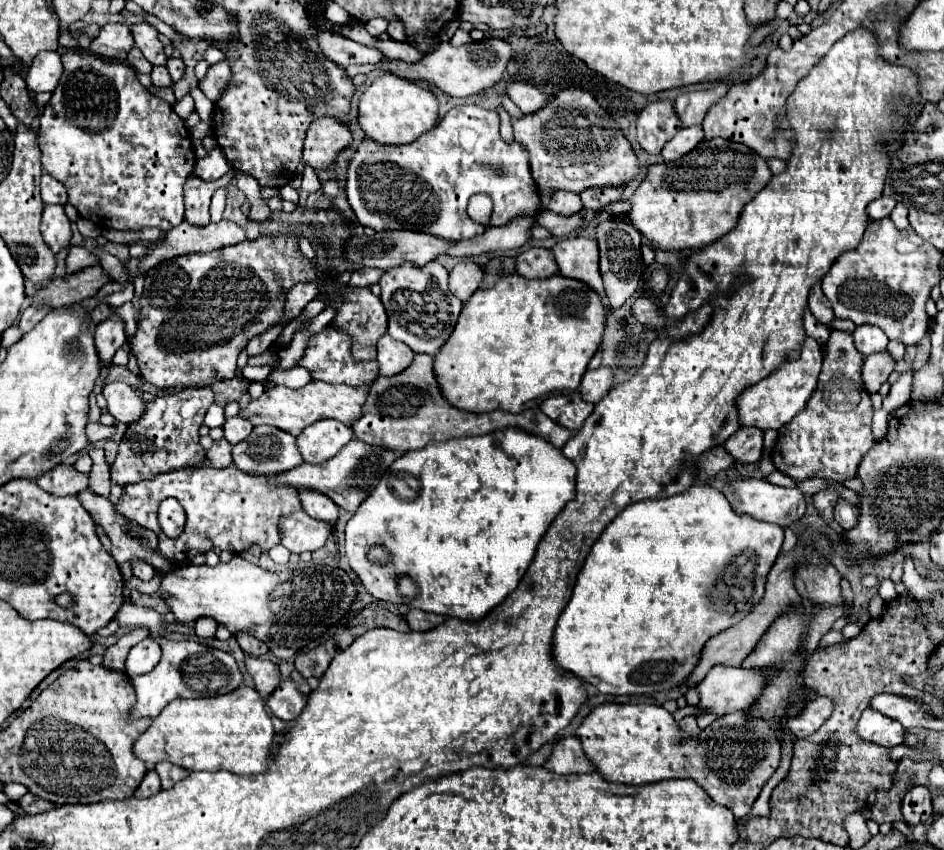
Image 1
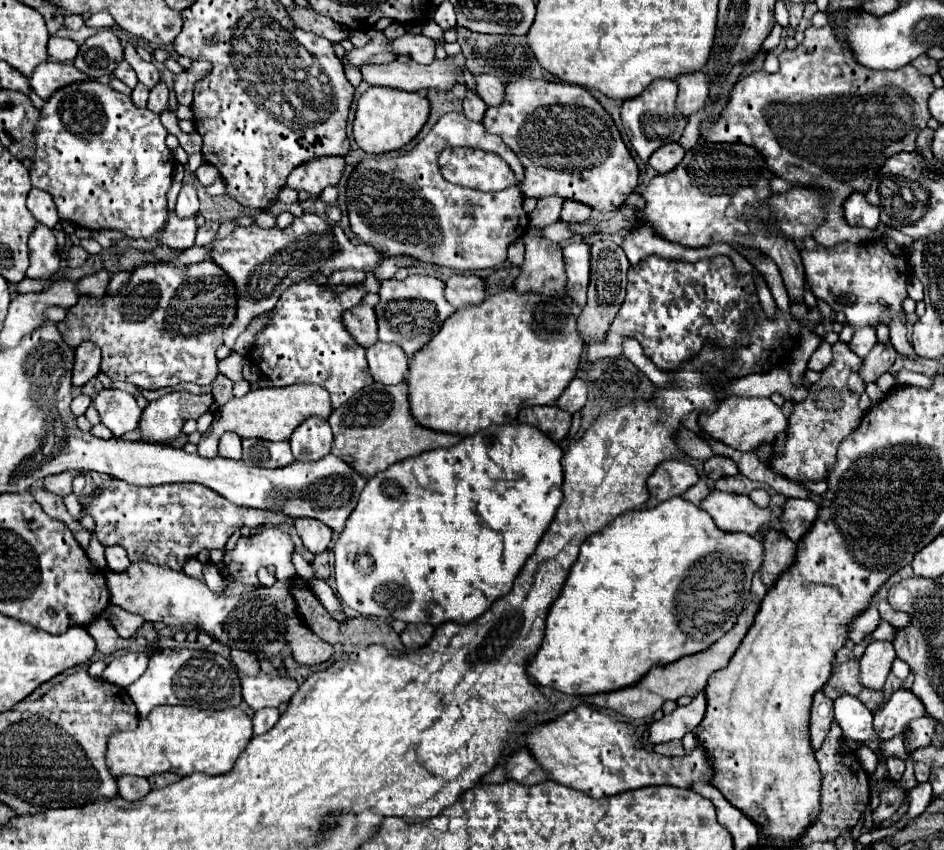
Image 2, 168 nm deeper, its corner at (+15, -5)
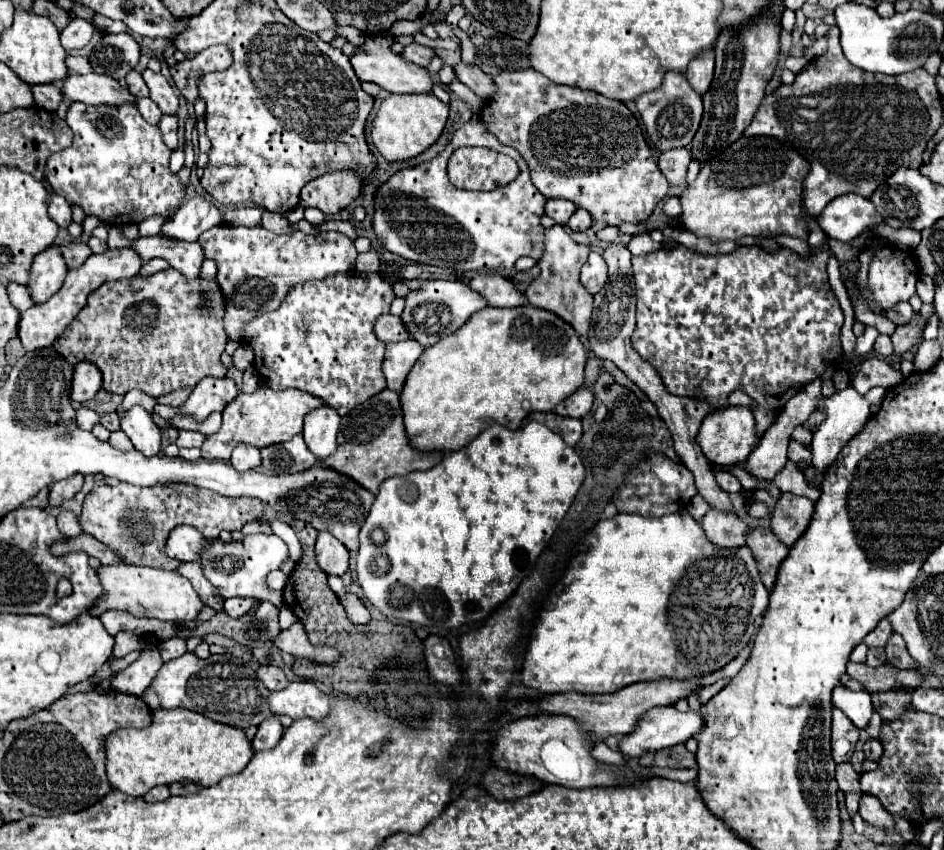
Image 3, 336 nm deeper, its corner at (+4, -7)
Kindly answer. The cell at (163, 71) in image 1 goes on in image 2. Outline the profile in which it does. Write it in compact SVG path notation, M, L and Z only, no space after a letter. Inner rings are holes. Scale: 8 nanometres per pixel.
M137 84L131 92L131 102L137 106L137 108L145 108L147 106L147 96L149 96L149 90L143 86L143 84Z

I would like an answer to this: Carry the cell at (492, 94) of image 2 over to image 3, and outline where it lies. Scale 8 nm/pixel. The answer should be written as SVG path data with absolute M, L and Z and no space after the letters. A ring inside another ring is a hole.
M460 62L460 64L454 66L454 72L456 72L456 76L460 78L460 82L466 84L466 86L468 86L476 96L480 96L484 102L492 100L492 96L496 94L496 84L494 84L494 80L492 80L486 72L482 72L478 66L468 66L468 64Z

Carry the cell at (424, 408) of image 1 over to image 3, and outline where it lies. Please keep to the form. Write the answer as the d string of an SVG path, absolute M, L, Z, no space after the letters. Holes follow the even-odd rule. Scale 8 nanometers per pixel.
M382 390L372 396L368 402L356 406L340 420L338 448L332 456L322 460L324 466L330 466L356 482L368 488L372 494L378 494L378 486L390 476L404 476L414 470L428 470L444 458L444 452L420 452L414 448L406 436L404 414L400 396L392 390Z

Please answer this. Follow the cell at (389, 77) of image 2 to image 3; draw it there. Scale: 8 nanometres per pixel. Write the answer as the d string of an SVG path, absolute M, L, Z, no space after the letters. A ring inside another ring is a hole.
M378 32L366 36L366 42L362 44L364 50L360 50L356 56L350 58L354 72L358 74L360 80L368 80L368 82L376 82L382 90L394 92L394 94L416 94L416 92L432 92L432 78L430 72L422 66L404 62L398 54L394 54L390 50L390 44L394 42L394 35L388 32Z

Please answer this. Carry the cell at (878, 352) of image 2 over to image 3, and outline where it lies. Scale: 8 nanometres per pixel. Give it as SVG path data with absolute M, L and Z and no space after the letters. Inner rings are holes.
M918 314L910 324L906 326L898 326L896 332L892 334L892 344L894 344L894 354L896 356L904 356L914 344L920 342L922 338L922 330L926 326L926 320Z

